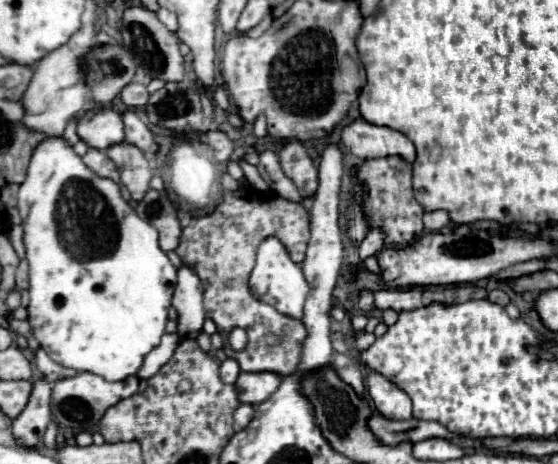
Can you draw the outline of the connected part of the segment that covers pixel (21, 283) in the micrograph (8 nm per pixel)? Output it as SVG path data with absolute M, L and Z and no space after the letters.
M22 260L16 270L16 288L18 290L28 288L28 262L26 260Z

